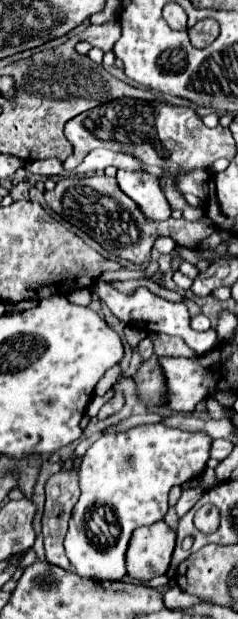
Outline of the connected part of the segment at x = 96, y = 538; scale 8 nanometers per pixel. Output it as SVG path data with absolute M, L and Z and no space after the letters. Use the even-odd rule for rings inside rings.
M139 425L121 433L103 435L83 455L79 467L81 497L73 507L65 551L81 577L117 581L125 575L125 551L137 527L163 521L171 487L203 473L213 439L203 431Z

